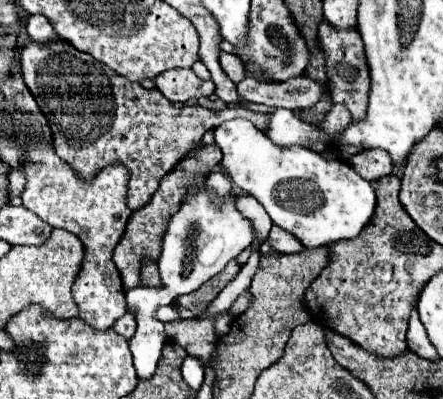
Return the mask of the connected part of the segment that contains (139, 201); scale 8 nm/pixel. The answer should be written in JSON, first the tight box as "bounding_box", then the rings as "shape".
{"bounding_box":[20,41,266,211],"shape":[[[28,41],[20,51],[20,65],[26,87],[52,129],[56,155],[86,181],[92,181],[106,165],[122,163],[130,173],[126,205],[132,211],[152,199],[160,179],[216,125],[242,117],[252,121],[260,131],[266,131],[266,115],[246,107],[226,107],[222,111],[210,111],[200,105],[174,107],[158,89],[146,91],[140,83],[130,83],[108,67],[104,71],[102,63],[66,41]]]}

